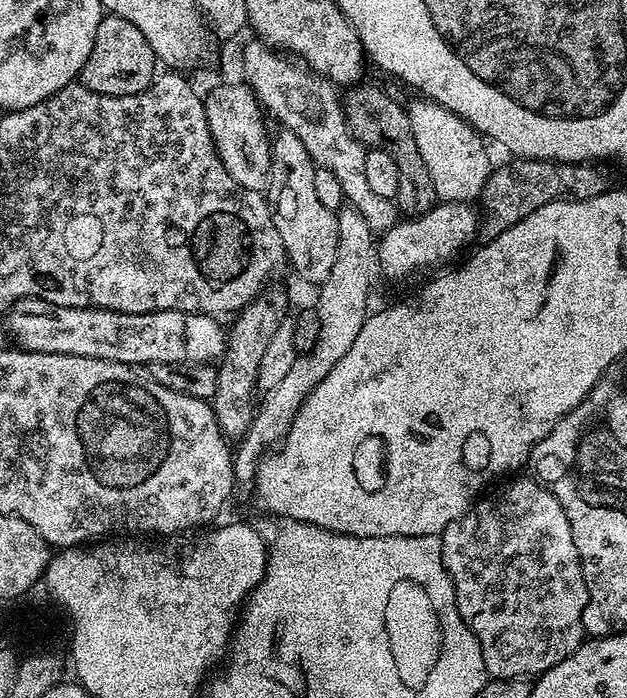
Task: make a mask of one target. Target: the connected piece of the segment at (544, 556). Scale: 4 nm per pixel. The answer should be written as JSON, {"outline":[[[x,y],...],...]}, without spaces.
{"outline":[[[516,480],[501,492],[487,496],[477,499],[464,516],[450,522],[439,535],[444,569],[456,591],[454,610],[472,633],[491,679],[535,678],[574,654],[586,639],[582,610],[588,605],[588,591],[578,546],[574,546],[562,502],[539,480]]]}

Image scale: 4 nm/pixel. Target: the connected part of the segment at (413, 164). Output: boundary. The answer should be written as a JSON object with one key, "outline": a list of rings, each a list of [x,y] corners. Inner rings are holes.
{"outline":[[[361,82],[343,93],[344,117],[348,128],[362,142],[372,140],[372,148],[380,148],[394,158],[398,165],[398,190],[394,201],[397,209],[408,218],[424,215],[437,205],[438,197],[434,182],[430,182],[430,170],[426,170],[426,162],[422,162],[418,142],[414,142],[414,130],[410,126],[405,105],[391,100],[382,89],[368,83]]]}

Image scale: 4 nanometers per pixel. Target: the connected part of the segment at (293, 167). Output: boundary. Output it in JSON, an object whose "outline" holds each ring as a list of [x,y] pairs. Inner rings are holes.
{"outline":[[[280,130],[280,133],[275,133],[274,139],[272,140],[272,154],[274,157],[274,168],[278,173],[284,172],[280,176],[280,189],[276,192],[276,201],[273,199],[271,201],[270,207],[272,209],[272,221],[274,222],[274,226],[278,230],[278,238],[282,238],[282,246],[284,247],[284,255],[286,257],[287,263],[292,264],[292,268],[297,272],[298,275],[301,276],[302,279],[305,280],[308,284],[313,284],[313,286],[319,286],[323,284],[324,279],[330,274],[330,270],[334,267],[334,258],[338,258],[338,215],[335,212],[331,212],[330,210],[326,210],[326,206],[322,206],[321,199],[318,198],[318,194],[314,191],[314,165],[312,163],[312,159],[310,158],[310,154],[306,150],[306,146],[302,146],[302,142],[293,132],[287,130]]]}

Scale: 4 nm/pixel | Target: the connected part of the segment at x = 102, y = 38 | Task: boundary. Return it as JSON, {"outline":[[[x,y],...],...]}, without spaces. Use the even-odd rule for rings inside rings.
{"outline":[[[106,14],[95,34],[94,50],[87,59],[80,75],[84,87],[108,97],[125,97],[126,94],[142,93],[155,80],[158,67],[156,55],[144,34],[122,17]]]}

